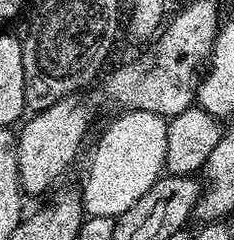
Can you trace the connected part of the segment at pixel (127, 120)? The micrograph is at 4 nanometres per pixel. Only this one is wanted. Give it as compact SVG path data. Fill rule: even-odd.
M123 110L104 130L95 144L87 181L81 187L83 210L87 216L114 216L118 218L164 175L167 167L168 117L149 110Z

